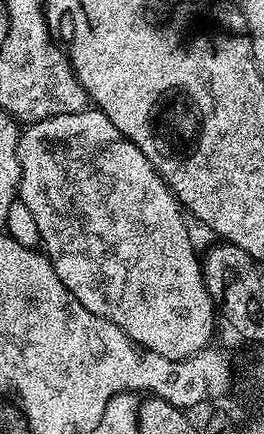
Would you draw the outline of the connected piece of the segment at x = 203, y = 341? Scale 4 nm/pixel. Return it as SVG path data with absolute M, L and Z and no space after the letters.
M89 107L74 115L54 115L50 119L31 122L20 134L18 159L20 160L18 199L26 203L26 207L30 207L30 211L34 214L34 223L38 223L43 252L54 267L58 279L62 279L64 286L71 291L74 299L78 299L78 303L82 303L82 307L86 307L86 311L117 325L141 350L157 353L171 361L192 357L213 344L212 336L216 333L218 309L204 286L202 261L197 249L192 245L188 234L189 222L184 221L182 206L168 184L160 178L150 159L142 155L142 151L133 141L121 135L118 127L110 123L110 119L101 109Z

